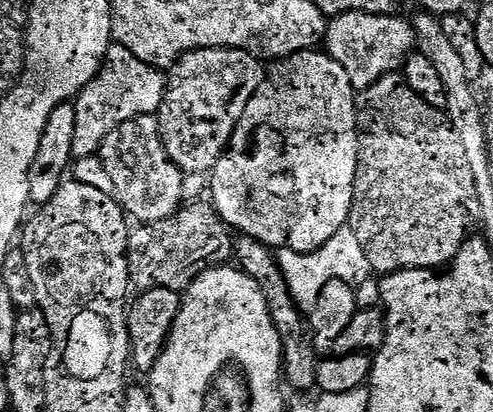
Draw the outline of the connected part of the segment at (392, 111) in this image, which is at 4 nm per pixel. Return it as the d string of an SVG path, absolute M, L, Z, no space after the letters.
M398 75L382 77L365 90L358 118L358 180L354 183L352 226L371 270L378 275L405 269L441 270L453 262L471 228L474 181L464 143L455 122L441 108L433 109Z

